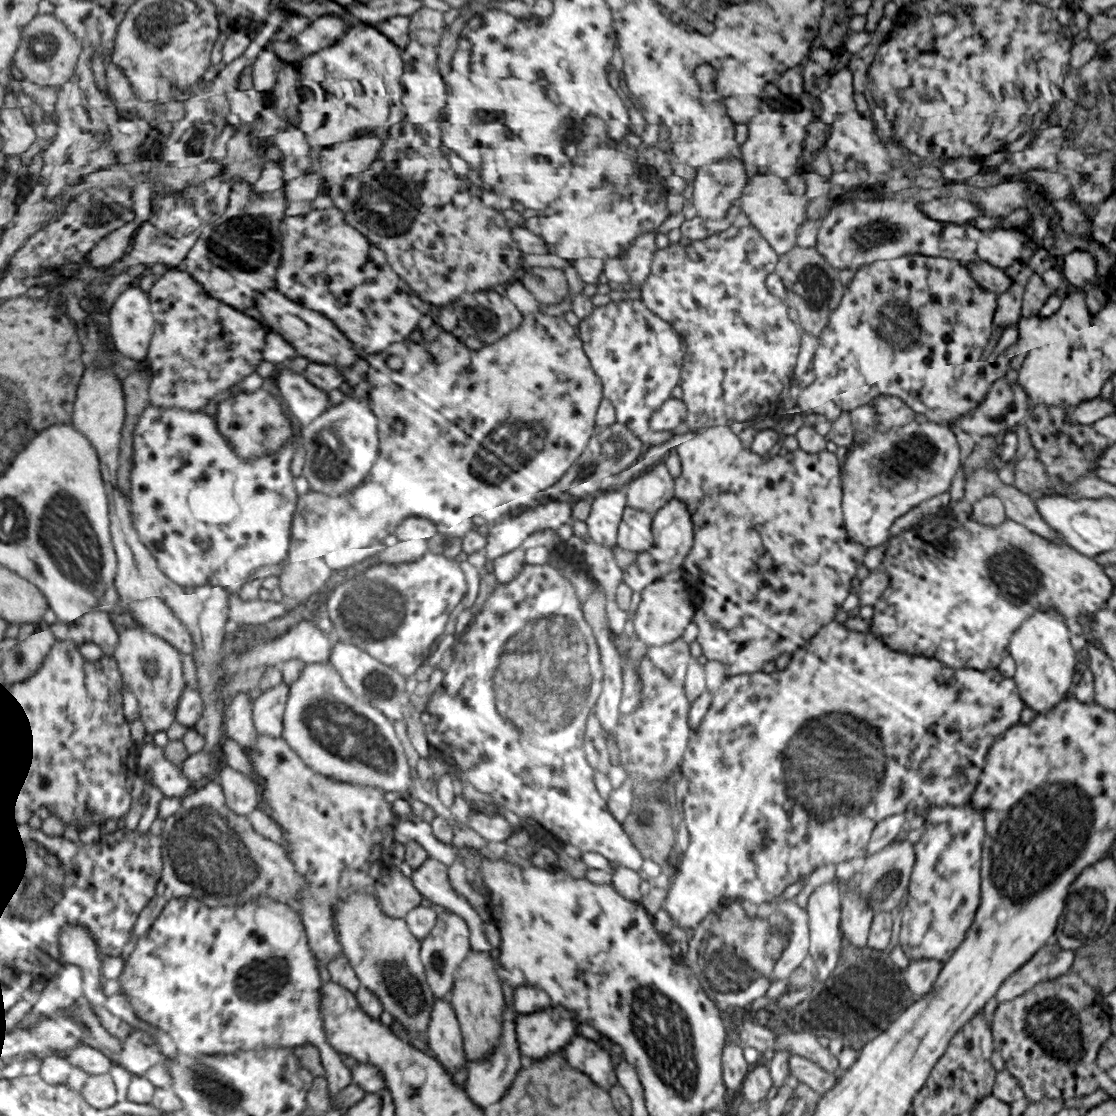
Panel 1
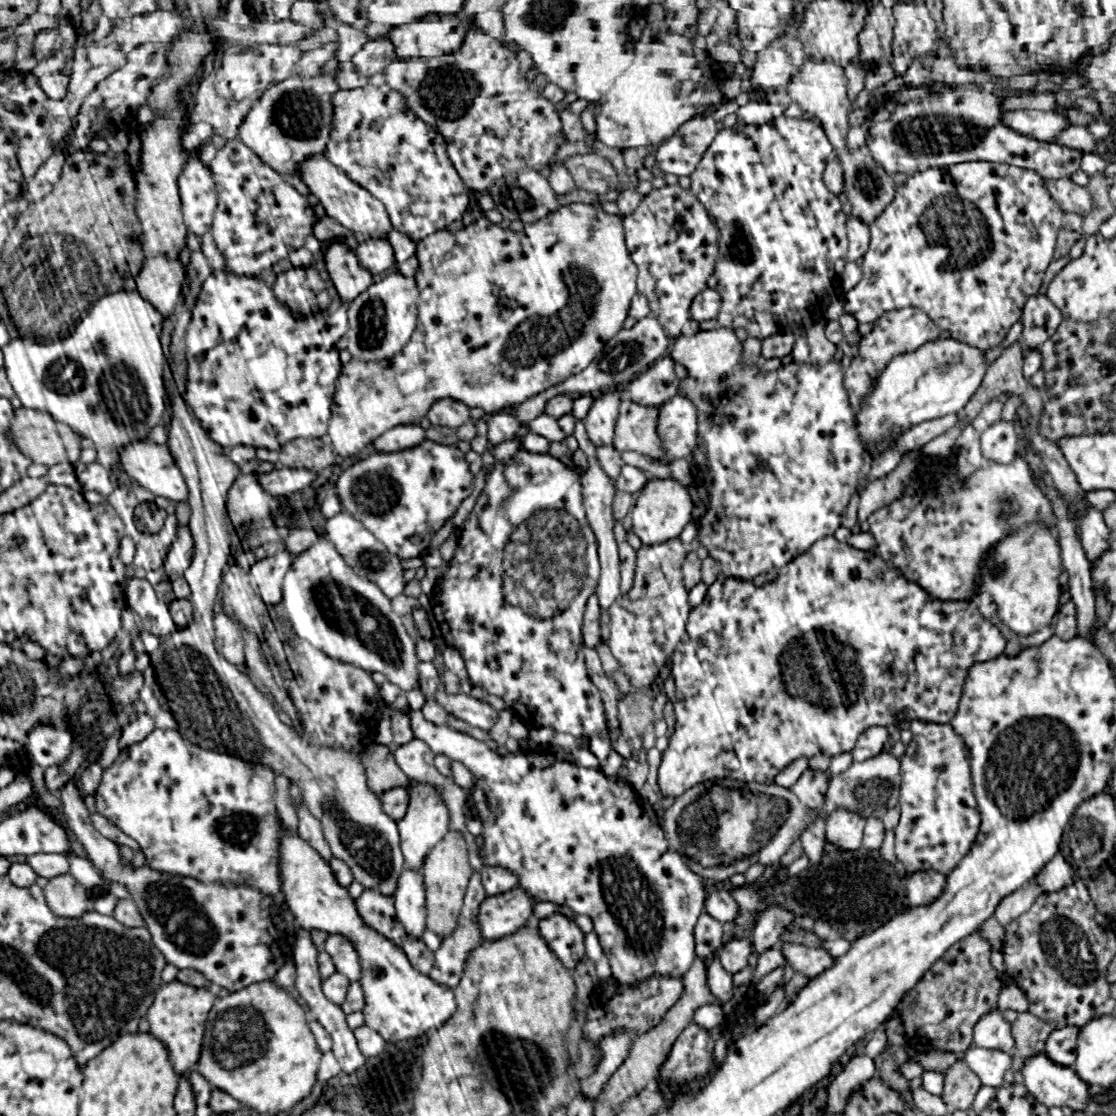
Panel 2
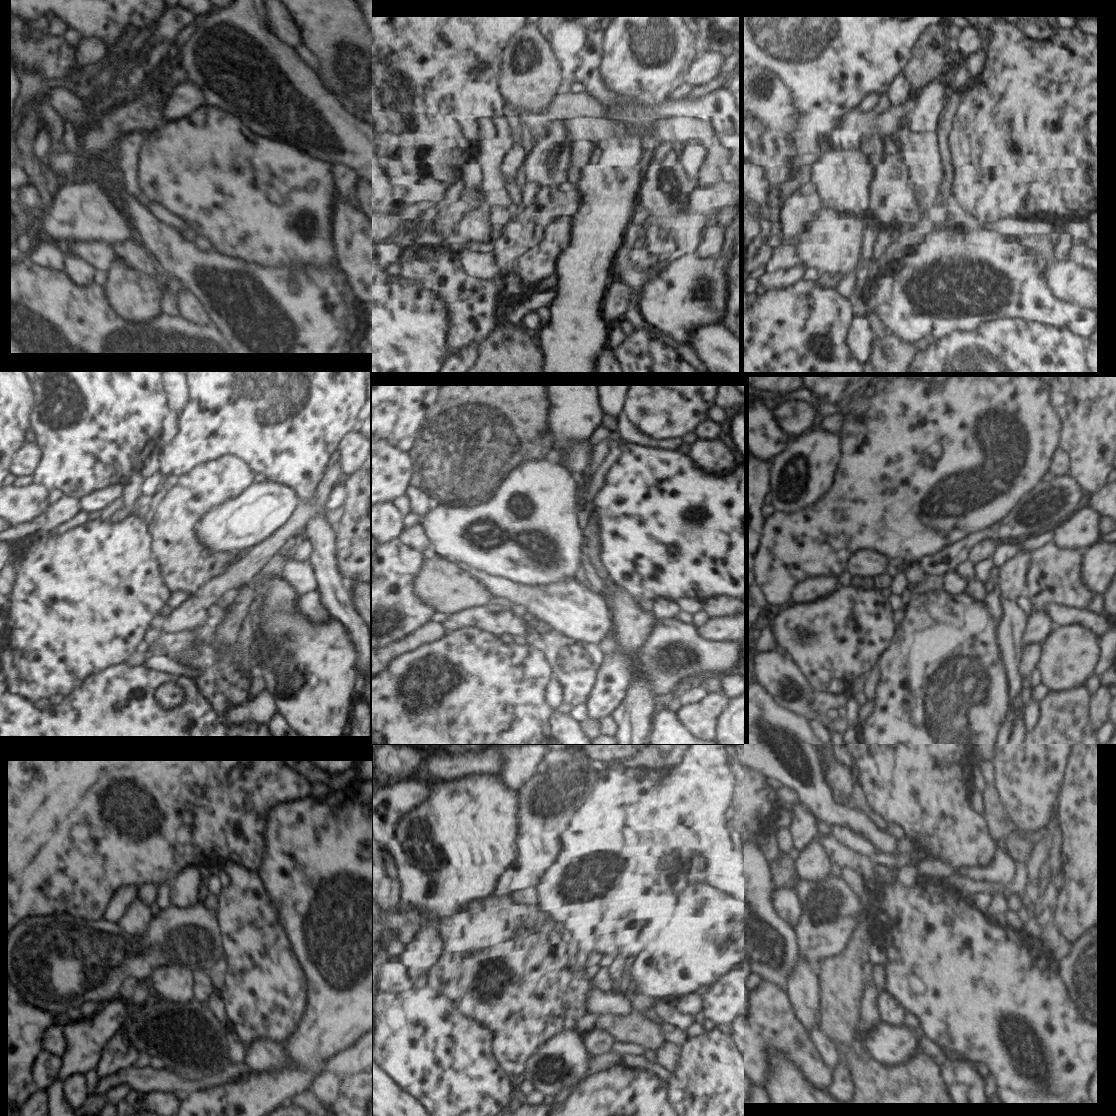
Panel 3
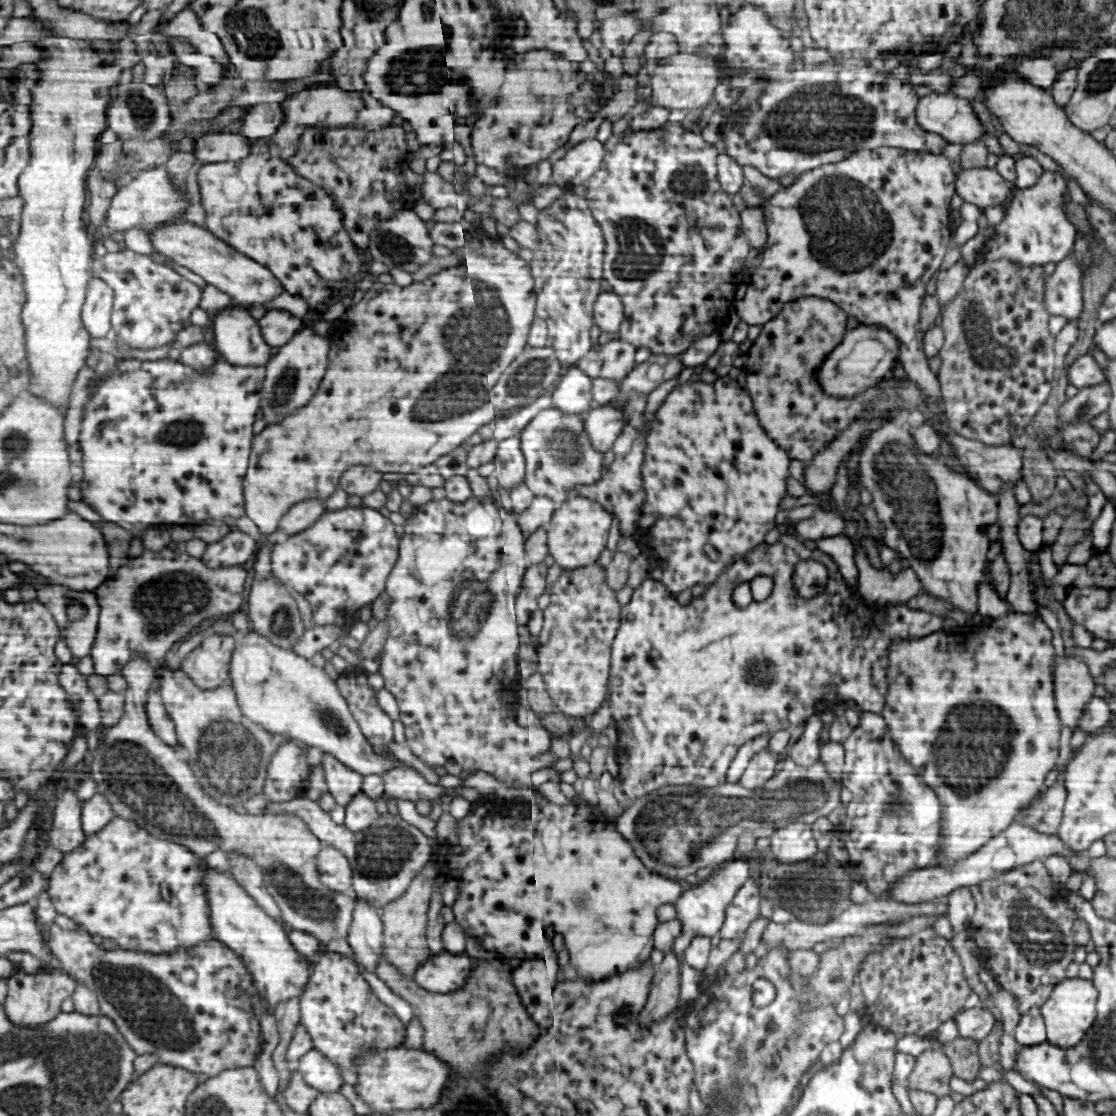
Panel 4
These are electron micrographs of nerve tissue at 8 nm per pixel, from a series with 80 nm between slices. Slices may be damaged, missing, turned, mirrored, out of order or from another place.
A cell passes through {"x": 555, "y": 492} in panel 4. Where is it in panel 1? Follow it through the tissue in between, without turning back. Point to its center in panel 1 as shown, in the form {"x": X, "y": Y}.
{"x": 634, "y": 529}

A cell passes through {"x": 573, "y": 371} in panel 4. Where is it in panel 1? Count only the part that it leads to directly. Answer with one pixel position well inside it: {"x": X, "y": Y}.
{"x": 650, "y": 491}

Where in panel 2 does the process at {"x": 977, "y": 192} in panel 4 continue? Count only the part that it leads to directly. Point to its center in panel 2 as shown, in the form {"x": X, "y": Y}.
{"x": 1071, "y": 198}

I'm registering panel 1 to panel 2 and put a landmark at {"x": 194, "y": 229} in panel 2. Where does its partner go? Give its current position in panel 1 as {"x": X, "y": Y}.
{"x": 129, "y": 360}

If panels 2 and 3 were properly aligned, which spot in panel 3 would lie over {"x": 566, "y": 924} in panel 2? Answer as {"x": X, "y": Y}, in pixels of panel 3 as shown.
{"x": 962, "y": 1072}

